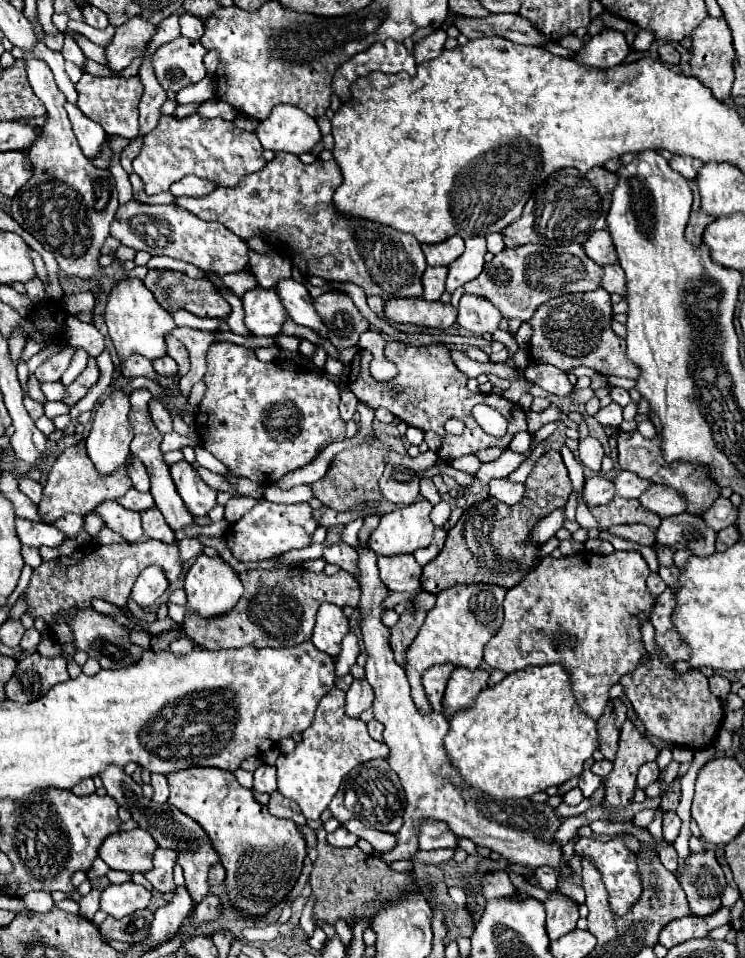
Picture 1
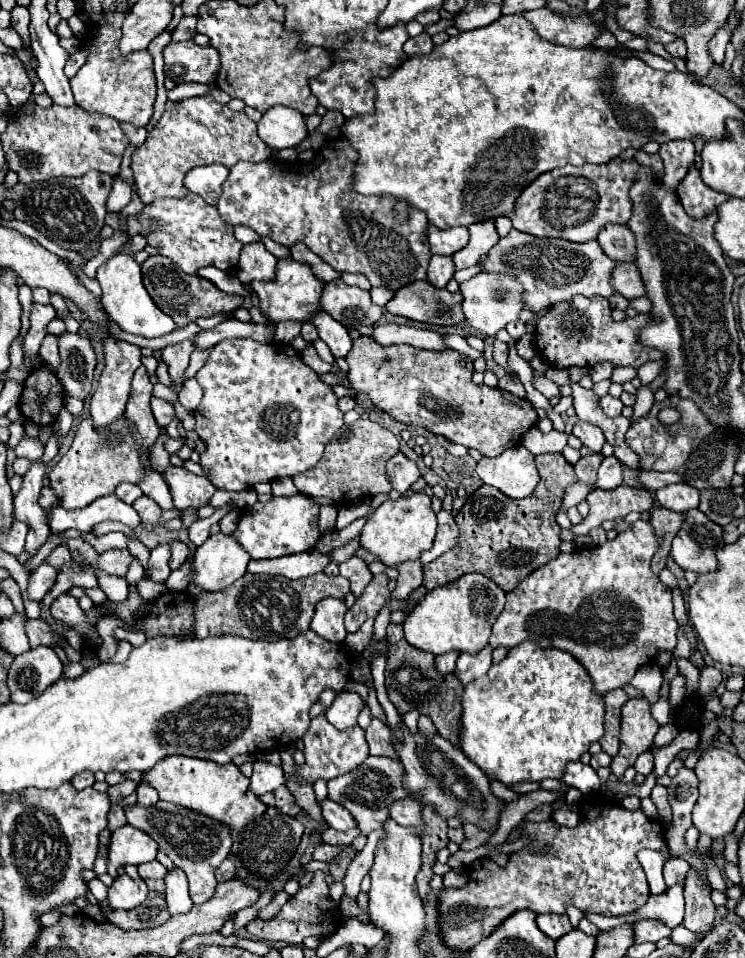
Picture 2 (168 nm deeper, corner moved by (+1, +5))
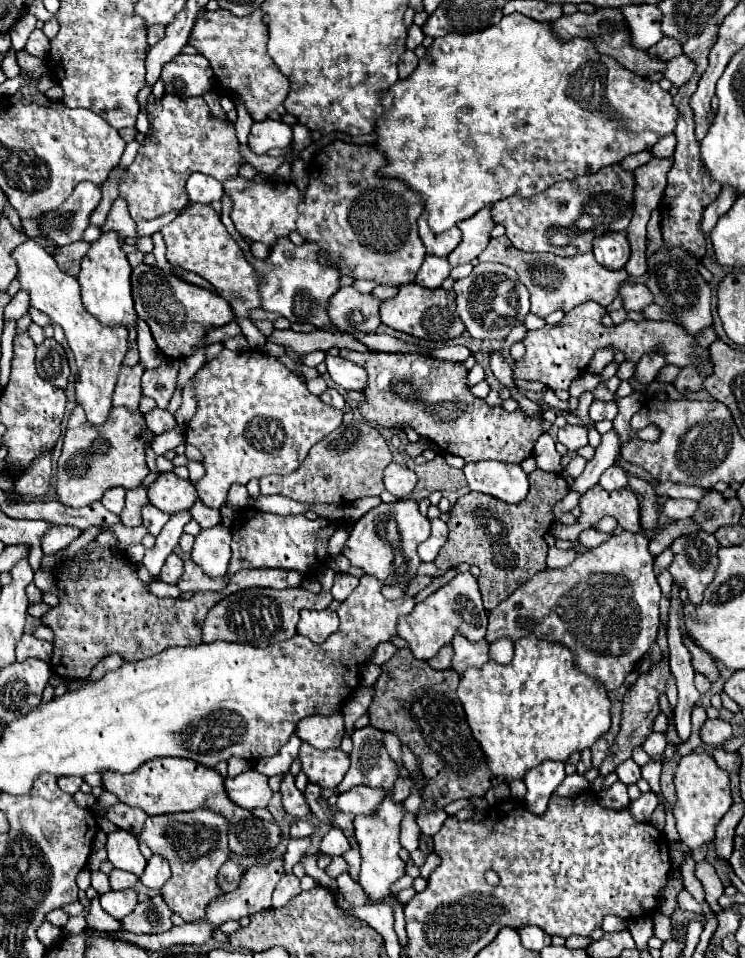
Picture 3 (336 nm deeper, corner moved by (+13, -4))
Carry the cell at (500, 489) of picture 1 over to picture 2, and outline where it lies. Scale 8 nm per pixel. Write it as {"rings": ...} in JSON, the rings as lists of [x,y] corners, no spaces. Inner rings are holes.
{"rings":[[[522,444],[502,452],[496,458],[482,458],[476,468],[484,484],[498,488],[510,498],[526,498],[540,482],[534,454]]]}

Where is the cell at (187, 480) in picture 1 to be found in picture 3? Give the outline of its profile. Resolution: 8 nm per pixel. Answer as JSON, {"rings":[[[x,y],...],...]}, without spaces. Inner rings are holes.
{"rings":[[[162,473],[150,487],[148,499],[154,507],[164,513],[180,513],[190,511],[198,501],[198,493],[188,479],[180,479],[174,473]]]}

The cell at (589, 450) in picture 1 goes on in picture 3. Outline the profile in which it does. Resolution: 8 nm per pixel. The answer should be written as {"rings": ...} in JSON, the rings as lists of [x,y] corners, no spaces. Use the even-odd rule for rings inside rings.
{"rings":[[[566,425],[558,431],[558,441],[570,451],[578,451],[580,447],[588,445],[588,431],[578,425]]]}

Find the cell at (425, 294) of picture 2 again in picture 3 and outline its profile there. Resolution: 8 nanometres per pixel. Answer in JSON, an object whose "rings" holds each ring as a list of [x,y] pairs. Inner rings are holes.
{"rings":[[[408,283],[400,287],[396,297],[380,305],[380,317],[384,325],[396,331],[402,331],[420,339],[430,339],[430,341],[448,341],[464,333],[464,325],[454,309],[456,309],[454,291],[444,291],[444,289],[432,291],[432,289],[422,289],[416,283]]]}

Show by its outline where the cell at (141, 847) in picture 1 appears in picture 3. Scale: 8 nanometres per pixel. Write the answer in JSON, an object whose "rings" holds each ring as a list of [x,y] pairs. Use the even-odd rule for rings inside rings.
{"rings":[[[114,831],[108,835],[106,841],[106,851],[108,851],[108,861],[122,871],[130,871],[134,875],[142,875],[144,867],[146,867],[146,859],[142,857],[140,849],[138,849],[138,841],[134,839],[132,833],[128,831]]]}

